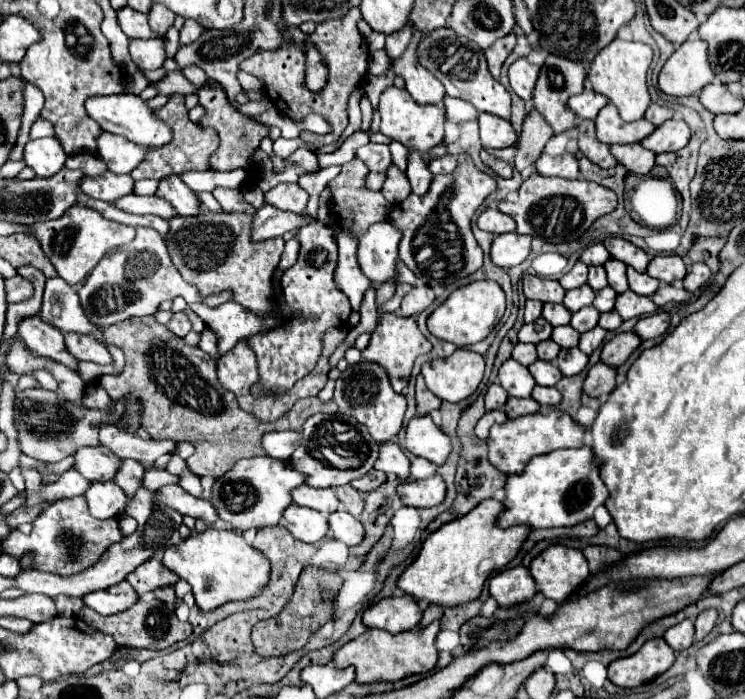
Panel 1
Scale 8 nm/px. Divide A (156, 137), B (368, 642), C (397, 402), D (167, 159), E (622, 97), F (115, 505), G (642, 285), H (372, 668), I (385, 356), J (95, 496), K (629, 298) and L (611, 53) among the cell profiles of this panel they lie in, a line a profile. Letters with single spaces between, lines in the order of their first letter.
A
B H
C
D
E L
F J
G
I
K

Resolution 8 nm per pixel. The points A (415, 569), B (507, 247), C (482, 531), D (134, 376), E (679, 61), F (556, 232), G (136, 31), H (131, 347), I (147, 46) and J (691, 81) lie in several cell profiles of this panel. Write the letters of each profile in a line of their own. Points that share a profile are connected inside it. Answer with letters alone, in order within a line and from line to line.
A C
B
D H
E J
F
G
I

